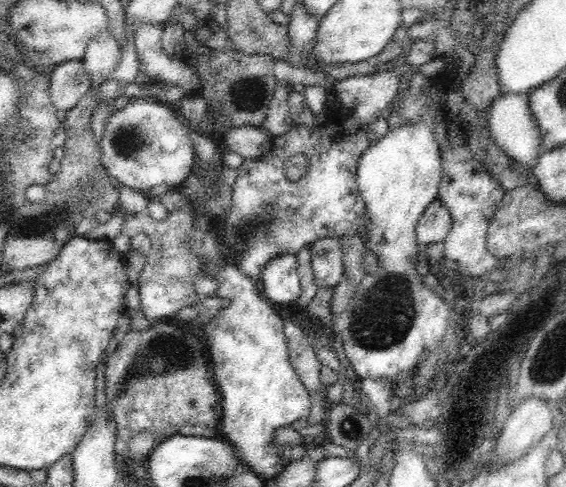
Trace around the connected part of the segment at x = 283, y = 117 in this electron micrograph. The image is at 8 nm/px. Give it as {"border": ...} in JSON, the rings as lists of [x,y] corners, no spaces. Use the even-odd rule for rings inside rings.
{"border":[[[277,83],[269,102],[263,126],[273,137],[283,135],[291,126],[295,125],[291,112],[289,112],[289,104],[287,104],[290,89],[291,85]]]}

